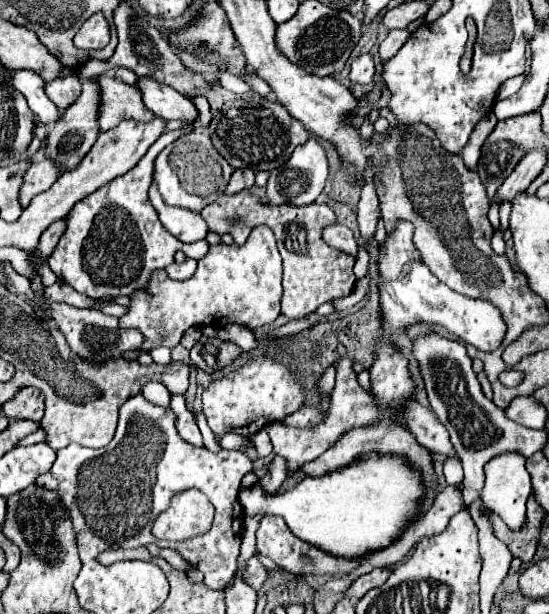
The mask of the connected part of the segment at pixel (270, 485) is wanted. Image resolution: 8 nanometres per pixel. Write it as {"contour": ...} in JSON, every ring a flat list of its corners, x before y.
{"contour":[[275,456,273,460,271,460,271,468,269,468,269,474,263,478,263,482,261,482,261,488,263,488,263,492,269,492,271,496,273,494,277,494,277,490,279,490,279,486,283,484,283,480,287,478,287,474,285,474,287,470,285,470,285,460,281,458,281,456]]}

